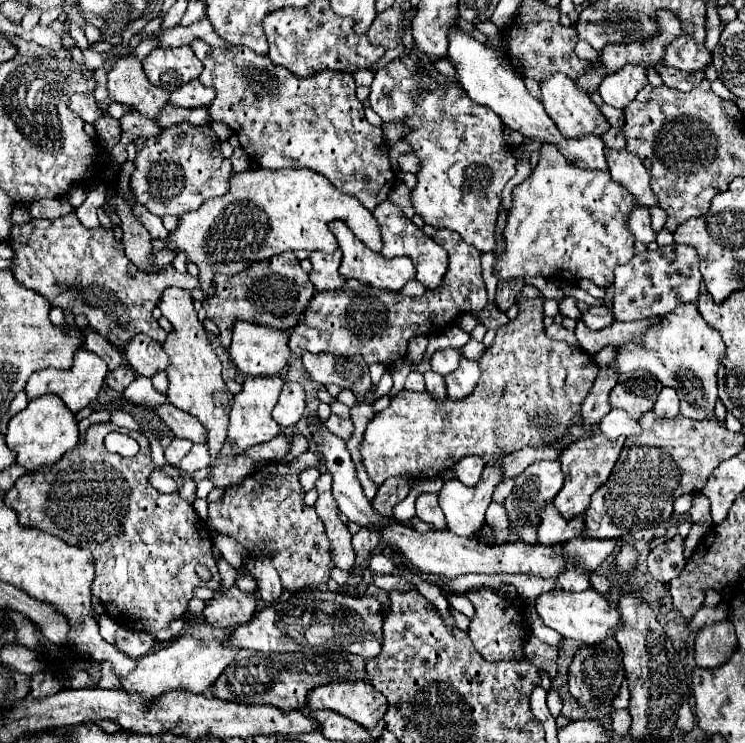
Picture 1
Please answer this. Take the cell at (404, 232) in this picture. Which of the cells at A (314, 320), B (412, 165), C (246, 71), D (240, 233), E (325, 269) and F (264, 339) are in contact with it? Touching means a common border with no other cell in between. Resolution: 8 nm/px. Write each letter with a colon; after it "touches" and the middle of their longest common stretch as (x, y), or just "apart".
A: touches (447, 266)
B: apart
C: touches (379, 204)
D: touches (380, 230)
E: apart
F: apart

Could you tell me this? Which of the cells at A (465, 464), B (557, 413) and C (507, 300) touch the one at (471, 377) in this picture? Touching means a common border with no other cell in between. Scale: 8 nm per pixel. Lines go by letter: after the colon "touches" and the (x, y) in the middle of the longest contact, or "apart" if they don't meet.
A: apart
B: touches (474, 387)
C: apart

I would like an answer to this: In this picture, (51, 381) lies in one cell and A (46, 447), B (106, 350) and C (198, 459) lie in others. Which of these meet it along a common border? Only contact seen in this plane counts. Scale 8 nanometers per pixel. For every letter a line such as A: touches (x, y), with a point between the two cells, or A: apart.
A: touches (58, 398)
B: touches (98, 356)
C: apart

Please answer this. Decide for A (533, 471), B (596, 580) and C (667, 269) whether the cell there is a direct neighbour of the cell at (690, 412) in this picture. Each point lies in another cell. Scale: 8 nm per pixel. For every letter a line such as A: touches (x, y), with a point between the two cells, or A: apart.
A: apart
B: apart
C: touches (677, 307)

